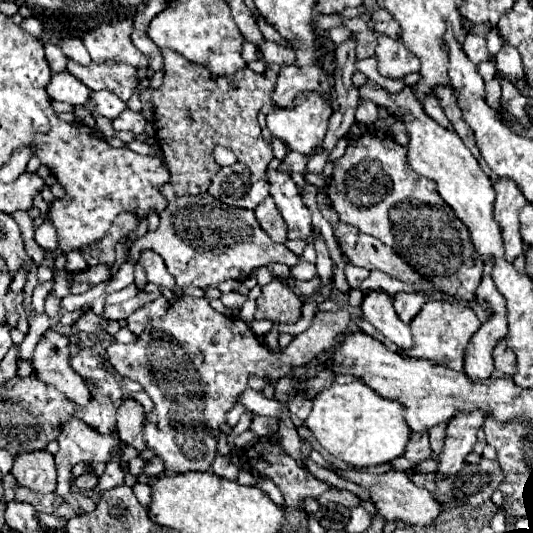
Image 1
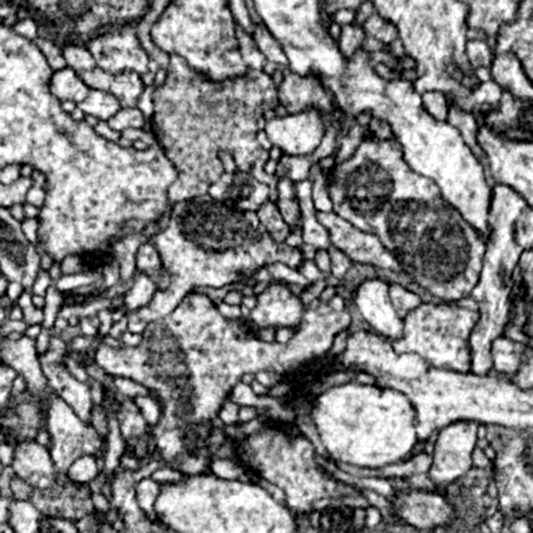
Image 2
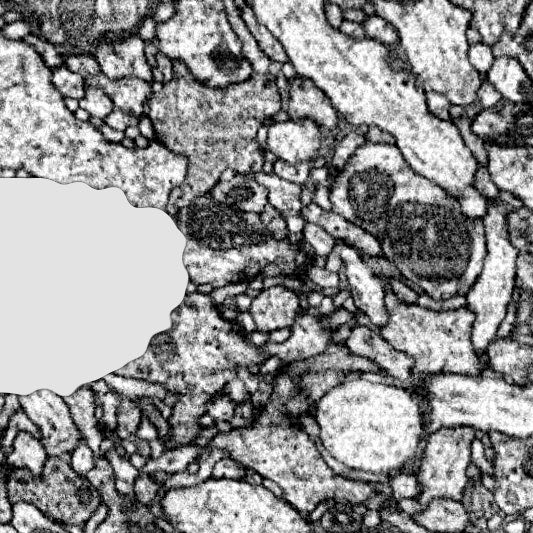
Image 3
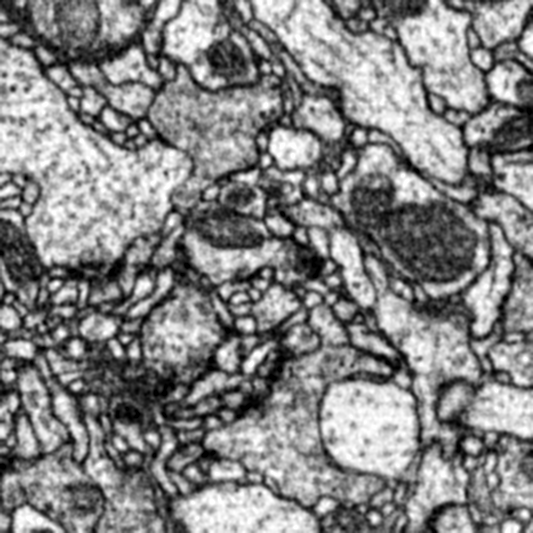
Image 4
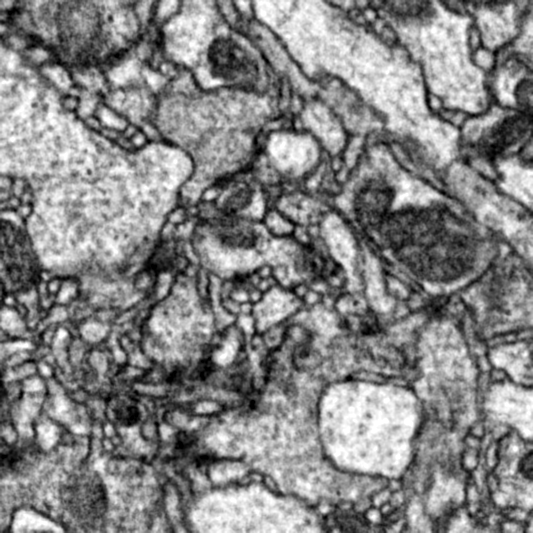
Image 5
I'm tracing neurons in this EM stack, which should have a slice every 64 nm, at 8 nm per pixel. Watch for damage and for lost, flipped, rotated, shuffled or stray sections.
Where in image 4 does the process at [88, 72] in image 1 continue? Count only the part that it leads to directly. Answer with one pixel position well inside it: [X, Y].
[133, 101]

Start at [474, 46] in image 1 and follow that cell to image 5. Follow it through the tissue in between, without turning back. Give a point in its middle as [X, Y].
[485, 58]

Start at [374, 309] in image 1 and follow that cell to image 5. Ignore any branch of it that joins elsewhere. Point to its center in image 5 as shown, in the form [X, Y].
[334, 230]

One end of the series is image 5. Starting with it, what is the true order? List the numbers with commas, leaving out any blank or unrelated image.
5, 4, 3, 2, 1

